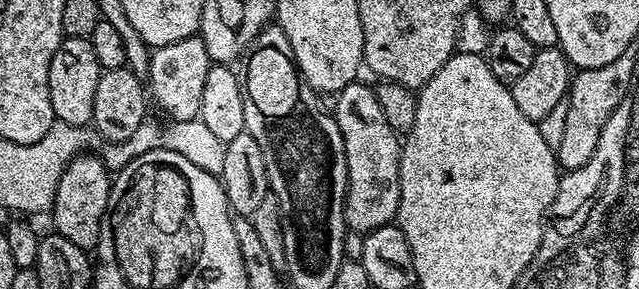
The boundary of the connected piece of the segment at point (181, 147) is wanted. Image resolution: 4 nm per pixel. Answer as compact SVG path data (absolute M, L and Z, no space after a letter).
M197 117L193 120L181 120L180 122L173 120L167 125L169 126L158 126L154 120L148 120L141 124L141 128L137 128L137 132L133 132L133 136L129 136L129 140L104 145L105 148L101 151L101 157L108 171L123 170L125 164L132 162L137 156L160 149L177 152L177 156L185 156L185 160L197 164L197 168L205 168L205 172L216 176L222 175L225 168L227 143L217 140L217 135L204 122Z

